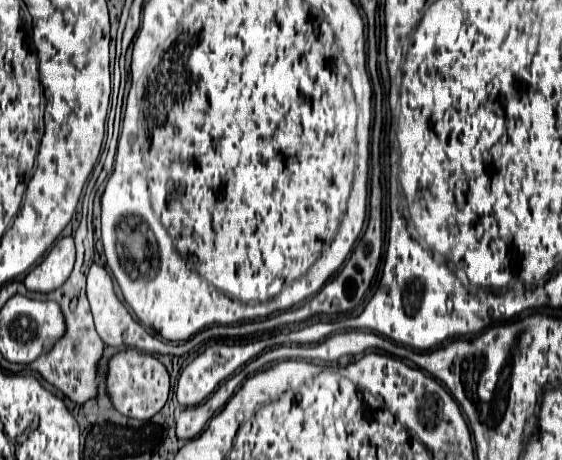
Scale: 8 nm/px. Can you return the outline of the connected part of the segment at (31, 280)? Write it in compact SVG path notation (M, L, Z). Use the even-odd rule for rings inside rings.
M61 237L47 253L47 257L27 273L23 283L29 291L39 291L39 293L55 291L69 279L73 263L75 263L73 237Z

